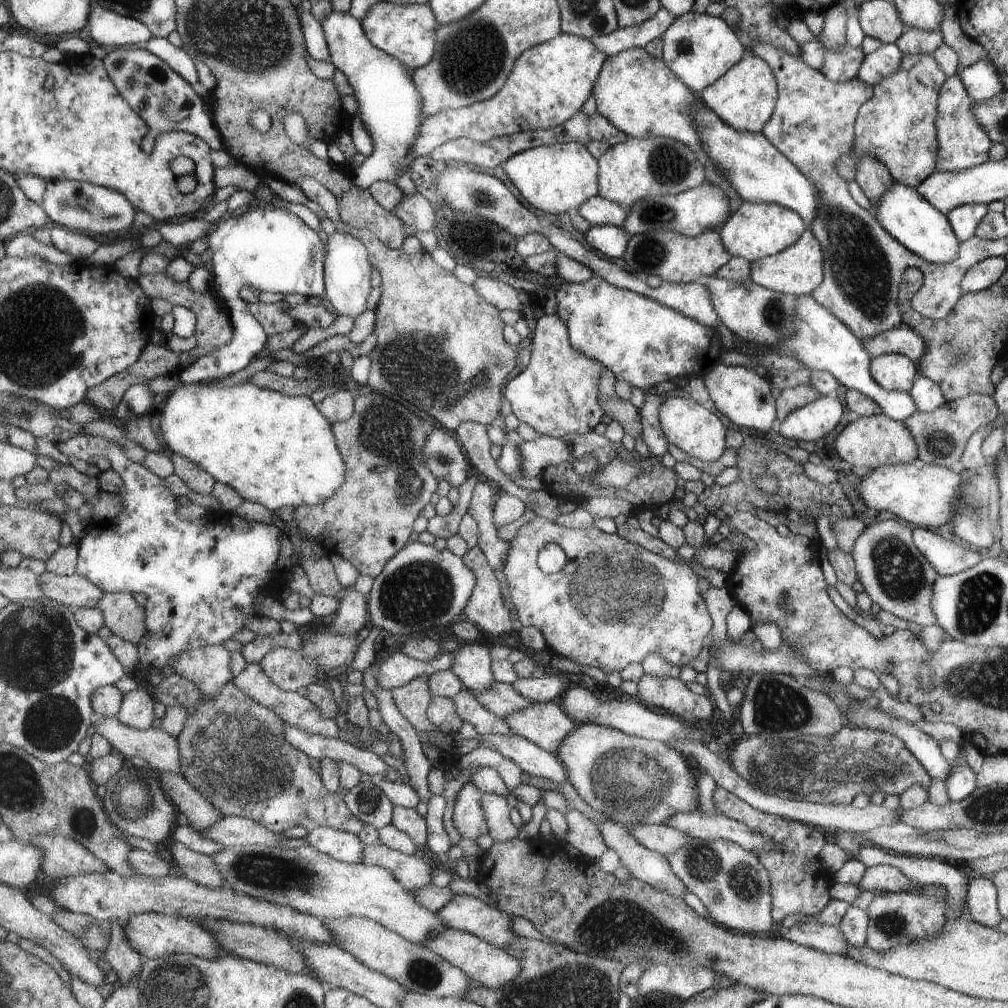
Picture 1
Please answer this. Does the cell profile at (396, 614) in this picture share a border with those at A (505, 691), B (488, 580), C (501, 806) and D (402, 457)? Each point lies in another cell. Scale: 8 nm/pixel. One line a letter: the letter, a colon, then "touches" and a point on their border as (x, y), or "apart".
A: apart
B: touches (472, 588)
C: apart
D: touches (389, 561)

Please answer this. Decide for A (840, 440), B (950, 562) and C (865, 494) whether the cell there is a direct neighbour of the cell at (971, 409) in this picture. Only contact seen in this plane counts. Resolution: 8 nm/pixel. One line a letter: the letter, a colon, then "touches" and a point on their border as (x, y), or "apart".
A: touches (911, 436)
B: apart
C: touches (930, 463)

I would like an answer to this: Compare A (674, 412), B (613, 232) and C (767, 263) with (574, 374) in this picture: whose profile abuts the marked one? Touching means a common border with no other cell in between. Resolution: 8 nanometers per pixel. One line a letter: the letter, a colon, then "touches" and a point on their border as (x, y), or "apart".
A: apart
B: apart
C: apart

